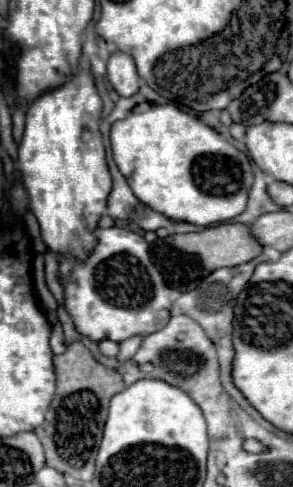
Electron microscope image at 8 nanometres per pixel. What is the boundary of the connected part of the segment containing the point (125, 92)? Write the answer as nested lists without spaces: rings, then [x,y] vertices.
[[[117,51],[111,55],[111,59],[107,63],[107,77],[109,77],[113,89],[121,97],[131,97],[141,87],[141,77],[137,73],[133,57],[123,51]]]

